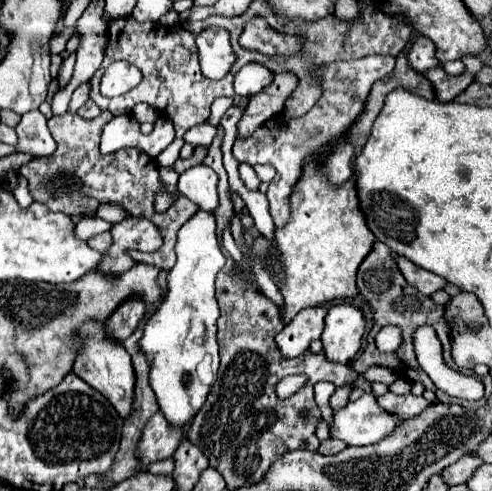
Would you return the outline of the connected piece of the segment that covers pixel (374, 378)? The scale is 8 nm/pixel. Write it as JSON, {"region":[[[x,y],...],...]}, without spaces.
{"region":[[[370,367],[366,373],[364,373],[366,381],[368,383],[384,383],[384,385],[392,385],[396,381],[396,375],[386,369],[386,367]]]}

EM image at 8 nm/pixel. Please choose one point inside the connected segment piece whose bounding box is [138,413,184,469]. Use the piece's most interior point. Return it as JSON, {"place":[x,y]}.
{"place":[159,440]}

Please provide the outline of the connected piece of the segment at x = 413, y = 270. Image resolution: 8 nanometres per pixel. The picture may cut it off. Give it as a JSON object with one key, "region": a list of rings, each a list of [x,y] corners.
{"region":[[[394,255],[394,257],[396,257],[396,261],[398,261],[400,271],[406,275],[406,281],[408,281],[412,287],[416,287],[420,293],[432,295],[432,293],[436,293],[438,289],[444,289],[446,279],[442,279],[442,277],[438,277],[438,275],[434,275],[434,273],[422,269],[422,267],[414,265],[414,263],[412,263],[410,259],[406,259],[406,257],[398,257],[398,255]]]}

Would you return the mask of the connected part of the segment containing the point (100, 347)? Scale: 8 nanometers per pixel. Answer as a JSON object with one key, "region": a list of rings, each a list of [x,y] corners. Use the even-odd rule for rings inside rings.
{"region":[[[90,321],[84,323],[82,339],[84,339],[84,347],[80,349],[74,361],[74,373],[82,377],[86,383],[90,383],[90,387],[100,391],[124,419],[130,417],[130,413],[134,411],[134,385],[136,385],[130,353],[122,347],[122,343],[110,339],[104,331],[104,325],[100,323],[90,323]]]}

